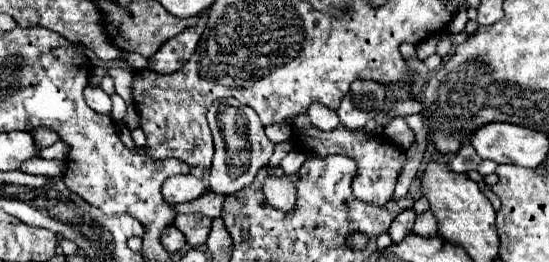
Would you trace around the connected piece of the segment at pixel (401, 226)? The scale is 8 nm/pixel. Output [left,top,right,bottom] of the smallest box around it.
[391,210,415,242]

